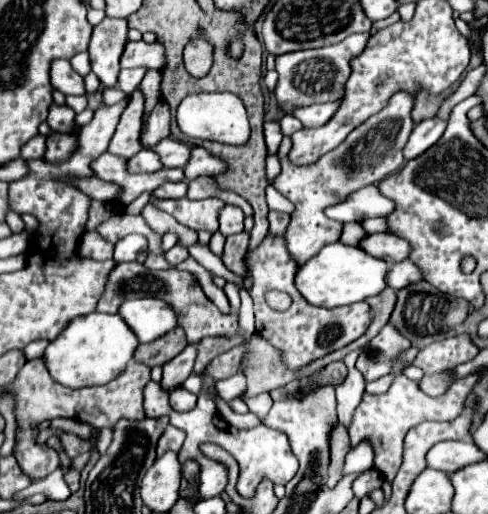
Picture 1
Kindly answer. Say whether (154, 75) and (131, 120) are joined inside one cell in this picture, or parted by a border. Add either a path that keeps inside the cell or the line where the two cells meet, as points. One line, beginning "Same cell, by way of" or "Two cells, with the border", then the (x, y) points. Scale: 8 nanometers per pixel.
Two cells, with the border (138, 89), (140, 90), (140, 93), (143, 95), (144, 98), (144, 112), (142, 117), (143, 128)

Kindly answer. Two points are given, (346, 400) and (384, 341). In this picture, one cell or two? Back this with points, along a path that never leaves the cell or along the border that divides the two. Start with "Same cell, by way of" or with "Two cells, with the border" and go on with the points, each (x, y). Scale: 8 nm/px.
Two cells, with the border (362, 349), (362, 353), (357, 358), (355, 366), (363, 375), (366, 383)

